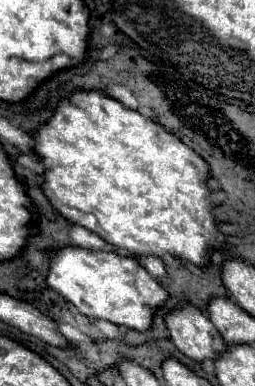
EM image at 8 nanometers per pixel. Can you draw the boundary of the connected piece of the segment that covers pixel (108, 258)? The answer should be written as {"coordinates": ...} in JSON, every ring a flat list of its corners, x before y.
{"coordinates":[[78,246,56,250,50,258,50,272,46,278,48,286,60,292,72,302,80,314,88,318,108,320,118,326,128,326,136,332,148,332,152,328,154,310,166,300,168,292,154,276,150,276,138,260,114,252,96,252]]}

